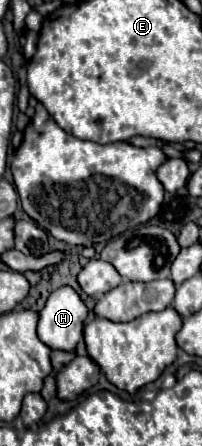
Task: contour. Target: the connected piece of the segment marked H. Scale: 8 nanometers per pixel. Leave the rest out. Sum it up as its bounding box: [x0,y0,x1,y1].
[38,286,90,350]

